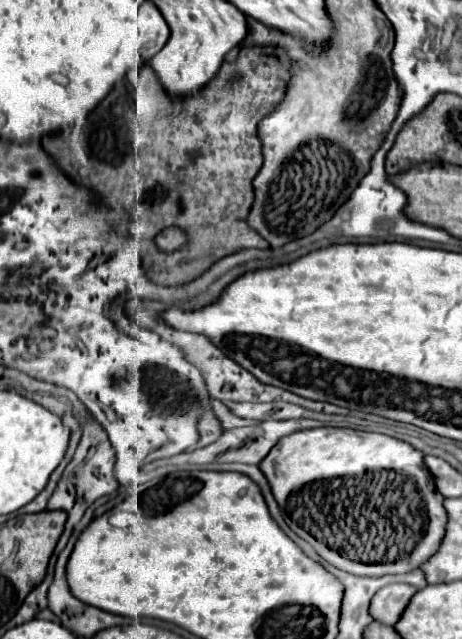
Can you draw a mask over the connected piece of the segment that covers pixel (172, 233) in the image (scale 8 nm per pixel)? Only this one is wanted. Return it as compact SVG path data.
M167 228L167 230L163 230L155 240L157 240L157 244L159 244L161 250L171 252L171 250L183 246L183 244L187 242L187 236L185 236L179 228Z

